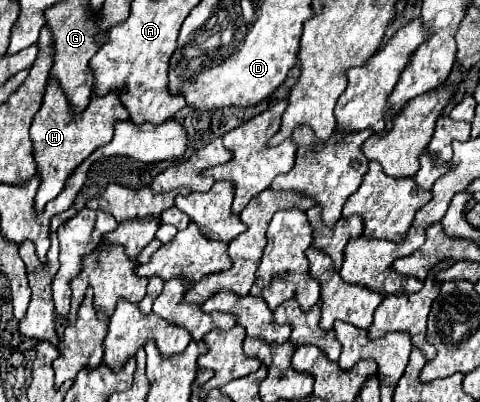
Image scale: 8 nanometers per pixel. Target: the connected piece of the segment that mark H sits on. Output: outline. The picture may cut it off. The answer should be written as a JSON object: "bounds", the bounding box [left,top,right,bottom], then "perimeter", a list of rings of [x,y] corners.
{"bounds":[30,77,128,213],"perimeter":[[[54,77],[48,79],[44,103],[40,111],[36,113],[34,123],[30,127],[30,137],[34,143],[34,159],[38,163],[38,173],[42,175],[42,183],[38,187],[36,205],[34,205],[38,213],[42,213],[44,205],[52,201],[64,189],[66,179],[72,175],[72,171],[92,151],[96,151],[100,145],[112,139],[112,127],[118,119],[128,119],[128,111],[124,103],[120,101],[120,91],[94,95],[82,113],[74,113],[64,91],[60,89],[60,83]]]}

